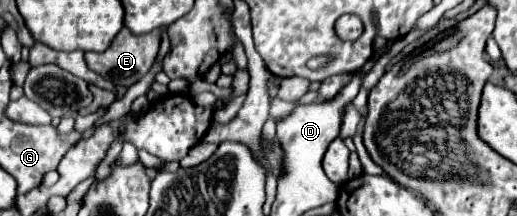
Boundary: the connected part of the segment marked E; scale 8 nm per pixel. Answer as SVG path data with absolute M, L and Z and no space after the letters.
M123 27L107 51L85 53L85 61L87 61L89 69L99 73L101 77L113 81L121 89L129 89L133 83L137 83L141 77L145 77L145 73L151 69L151 65L157 57L159 45L161 45L161 31L151 31L151 35L133 35L131 31L127 31L127 27Z

